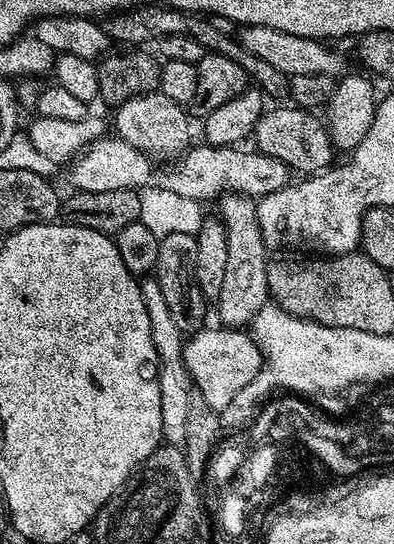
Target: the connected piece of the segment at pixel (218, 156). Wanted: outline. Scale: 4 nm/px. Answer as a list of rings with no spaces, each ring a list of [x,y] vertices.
[[[104,136],[99,141],[87,147],[82,154],[78,155],[70,163],[71,182],[76,191],[84,190],[85,192],[113,192],[114,190],[139,190],[148,184],[168,189],[169,192],[175,192],[178,196],[188,197],[202,204],[207,204],[212,200],[218,200],[225,194],[243,194],[247,198],[262,200],[262,198],[270,199],[272,196],[278,195],[287,186],[287,181],[293,177],[293,171],[290,166],[287,166],[281,160],[277,160],[273,156],[265,156],[256,152],[254,149],[239,150],[238,145],[232,144],[229,146],[208,146],[200,144],[200,146],[192,145],[178,159],[179,162],[172,170],[159,170],[155,174],[155,170],[151,167],[152,159],[148,155],[142,154],[137,148],[129,145],[124,138],[118,136]]]

